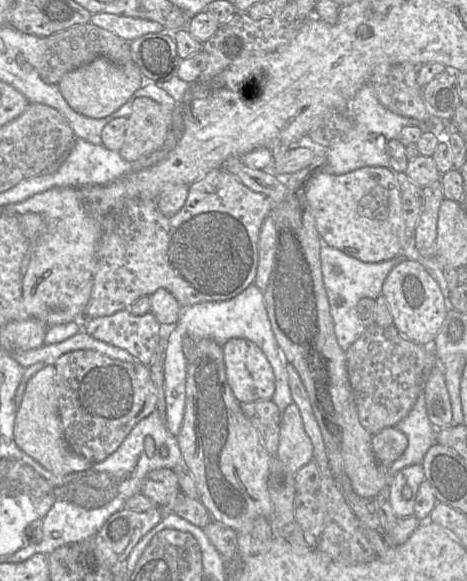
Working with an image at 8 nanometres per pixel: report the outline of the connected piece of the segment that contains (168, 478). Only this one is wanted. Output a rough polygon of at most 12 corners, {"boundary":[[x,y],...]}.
{"boundary":[[156,469],[141,494],[169,507],[180,492],[174,469]]}

